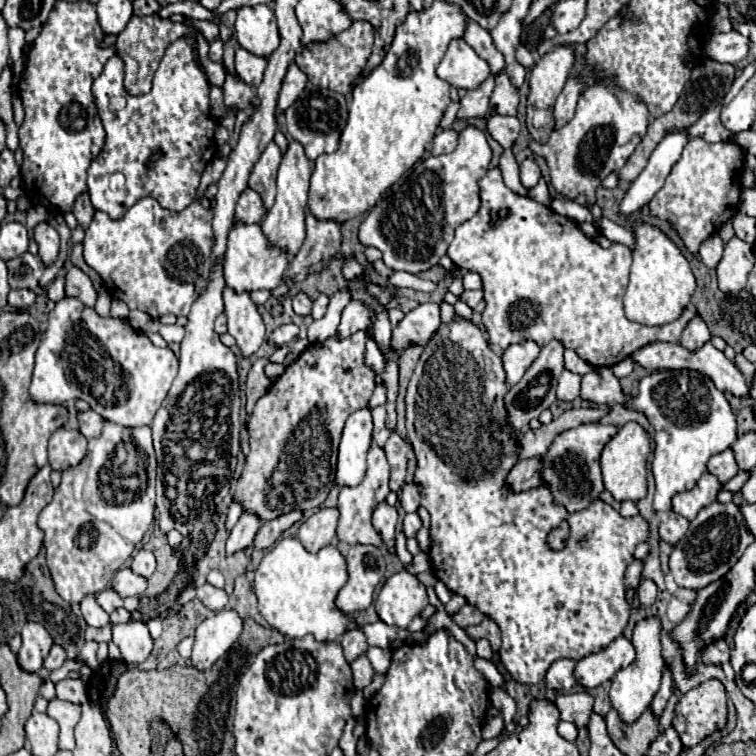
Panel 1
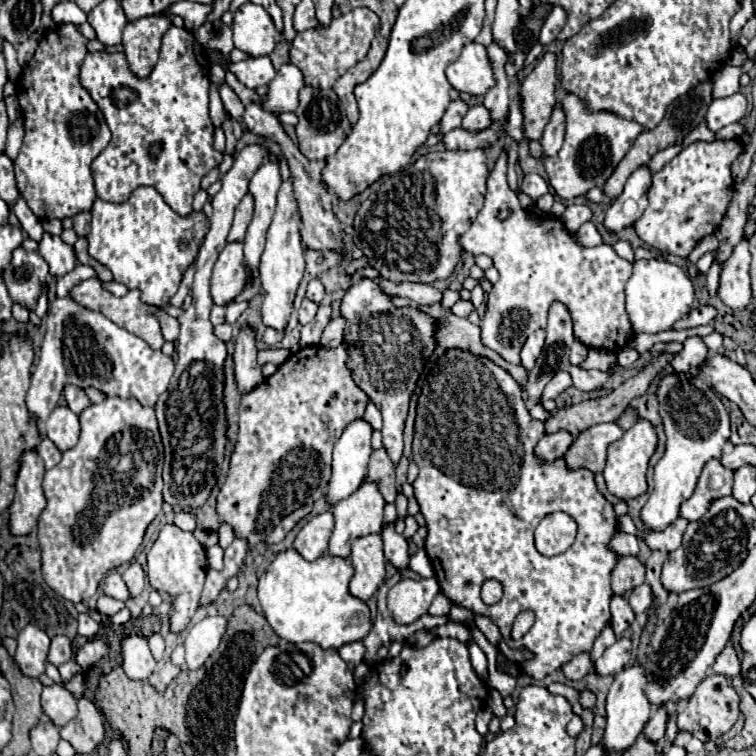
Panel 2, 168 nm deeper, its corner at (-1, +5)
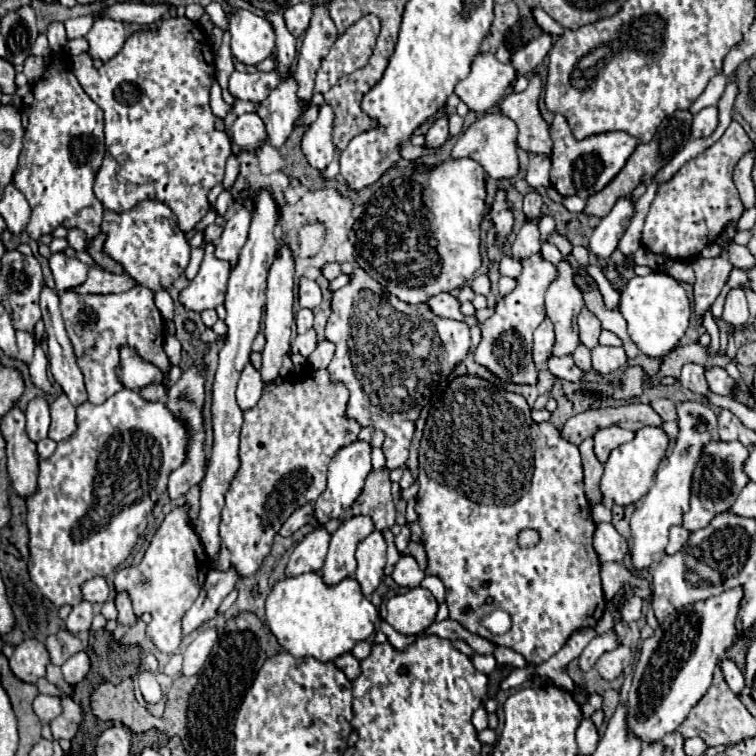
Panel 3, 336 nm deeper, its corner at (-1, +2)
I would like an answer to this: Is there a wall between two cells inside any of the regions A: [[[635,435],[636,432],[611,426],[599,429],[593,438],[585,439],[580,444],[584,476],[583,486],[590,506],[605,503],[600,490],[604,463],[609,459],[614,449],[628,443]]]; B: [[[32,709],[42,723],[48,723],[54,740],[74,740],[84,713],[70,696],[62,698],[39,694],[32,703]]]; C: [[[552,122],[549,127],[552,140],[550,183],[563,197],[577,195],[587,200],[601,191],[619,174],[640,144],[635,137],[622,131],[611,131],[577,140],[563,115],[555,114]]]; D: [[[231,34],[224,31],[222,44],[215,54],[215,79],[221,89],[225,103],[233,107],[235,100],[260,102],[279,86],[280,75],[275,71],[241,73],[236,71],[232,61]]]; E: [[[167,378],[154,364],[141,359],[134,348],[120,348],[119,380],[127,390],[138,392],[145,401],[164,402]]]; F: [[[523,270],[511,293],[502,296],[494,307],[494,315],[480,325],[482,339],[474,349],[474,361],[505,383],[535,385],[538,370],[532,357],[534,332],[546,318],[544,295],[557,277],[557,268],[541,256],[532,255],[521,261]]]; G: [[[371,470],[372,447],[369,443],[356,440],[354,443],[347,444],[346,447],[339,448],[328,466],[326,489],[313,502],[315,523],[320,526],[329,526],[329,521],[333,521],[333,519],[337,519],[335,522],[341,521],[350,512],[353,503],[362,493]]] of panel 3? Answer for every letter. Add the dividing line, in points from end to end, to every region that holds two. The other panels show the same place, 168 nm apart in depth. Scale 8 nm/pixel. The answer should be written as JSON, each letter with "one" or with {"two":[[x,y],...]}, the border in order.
{"A":{"two":[[593,438],[594,455],[603,464]]},"B":{"two":[[61,698],[61,712],[47,722]]},"C":"one","D":{"two":[[235,69],[228,77],[227,90],[236,99]]},"E":{"two":[[165,384],[159,381],[151,382],[138,392]]},"F":"one","G":"one"}

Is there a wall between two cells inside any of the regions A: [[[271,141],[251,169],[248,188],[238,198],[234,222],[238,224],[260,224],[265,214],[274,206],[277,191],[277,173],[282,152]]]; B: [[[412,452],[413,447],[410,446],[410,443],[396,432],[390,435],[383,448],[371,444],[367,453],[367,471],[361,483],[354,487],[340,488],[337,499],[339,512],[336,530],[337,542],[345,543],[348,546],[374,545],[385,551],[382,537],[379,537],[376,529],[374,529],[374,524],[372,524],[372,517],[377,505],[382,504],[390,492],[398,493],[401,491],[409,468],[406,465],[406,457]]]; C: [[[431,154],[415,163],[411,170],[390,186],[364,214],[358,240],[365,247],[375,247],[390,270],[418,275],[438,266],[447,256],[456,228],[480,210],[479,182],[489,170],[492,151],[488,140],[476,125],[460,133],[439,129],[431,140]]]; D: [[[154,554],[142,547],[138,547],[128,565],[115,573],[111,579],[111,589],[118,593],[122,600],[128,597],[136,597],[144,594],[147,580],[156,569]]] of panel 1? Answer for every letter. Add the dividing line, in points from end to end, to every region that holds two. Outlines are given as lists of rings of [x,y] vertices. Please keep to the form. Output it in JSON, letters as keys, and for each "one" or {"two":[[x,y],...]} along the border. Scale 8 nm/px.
{"A":{"two":[[248,188],[251,188],[259,196],[262,208],[266,212]]},"B":{"two":[[383,448],[385,459],[389,465],[388,487],[390,491]]},"C":{"two":[[459,133],[457,144],[449,153],[431,154]]},"D":{"two":[[128,565],[136,575],[147,579]]}}

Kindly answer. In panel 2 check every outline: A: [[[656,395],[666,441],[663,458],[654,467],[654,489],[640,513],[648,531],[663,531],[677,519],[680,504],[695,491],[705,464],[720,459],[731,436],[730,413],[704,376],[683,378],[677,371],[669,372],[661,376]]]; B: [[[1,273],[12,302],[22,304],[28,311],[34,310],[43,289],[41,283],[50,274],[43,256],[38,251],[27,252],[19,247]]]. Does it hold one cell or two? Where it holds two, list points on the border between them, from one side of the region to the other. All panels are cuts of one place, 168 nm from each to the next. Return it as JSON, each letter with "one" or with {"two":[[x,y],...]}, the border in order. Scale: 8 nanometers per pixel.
{"A":"one","B":"one"}

